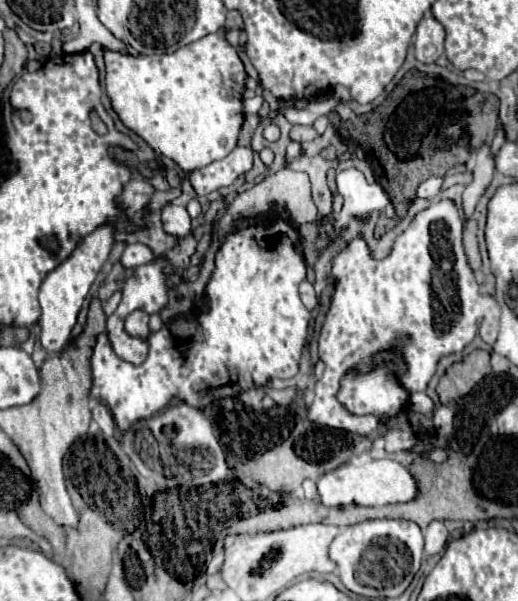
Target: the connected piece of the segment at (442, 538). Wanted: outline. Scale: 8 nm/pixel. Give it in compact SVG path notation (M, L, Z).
M443 521L429 523L429 527L425 529L425 551L429 555L443 553L447 541L449 541L449 531L447 531L445 523Z

